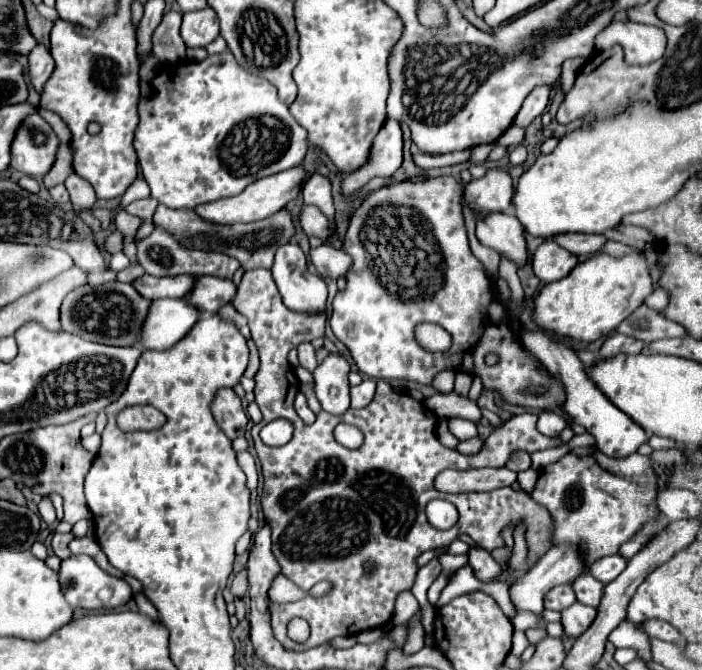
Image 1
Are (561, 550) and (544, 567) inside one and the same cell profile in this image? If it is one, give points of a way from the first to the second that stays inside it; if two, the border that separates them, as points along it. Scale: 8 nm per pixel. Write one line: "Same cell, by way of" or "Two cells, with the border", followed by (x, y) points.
Same cell, by way of (552, 559)

